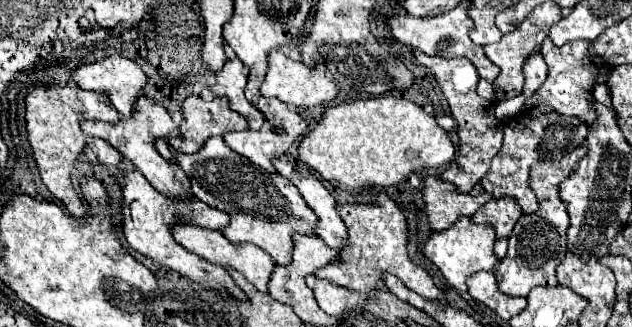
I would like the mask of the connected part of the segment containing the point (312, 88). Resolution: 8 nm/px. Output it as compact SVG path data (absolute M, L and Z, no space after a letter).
M269 52L269 70L267 70L267 76L265 76L259 90L261 90L263 96L267 96L267 98L275 96L281 102L285 102L289 106L295 106L295 108L325 106L325 104L333 102L337 98L337 94L339 94L337 82L333 80L333 76L327 74L325 64L319 64L313 70L313 68L309 68L305 64L289 60L283 52Z

